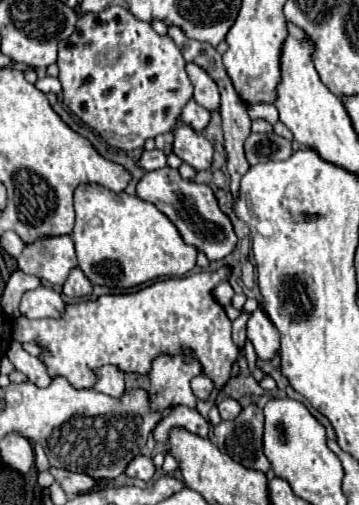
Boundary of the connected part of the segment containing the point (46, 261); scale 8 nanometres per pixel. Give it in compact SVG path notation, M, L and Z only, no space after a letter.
M61 235L59 239L39 239L39 243L23 249L17 257L17 265L27 275L35 275L53 285L63 285L69 271L77 267L73 241L67 235Z

